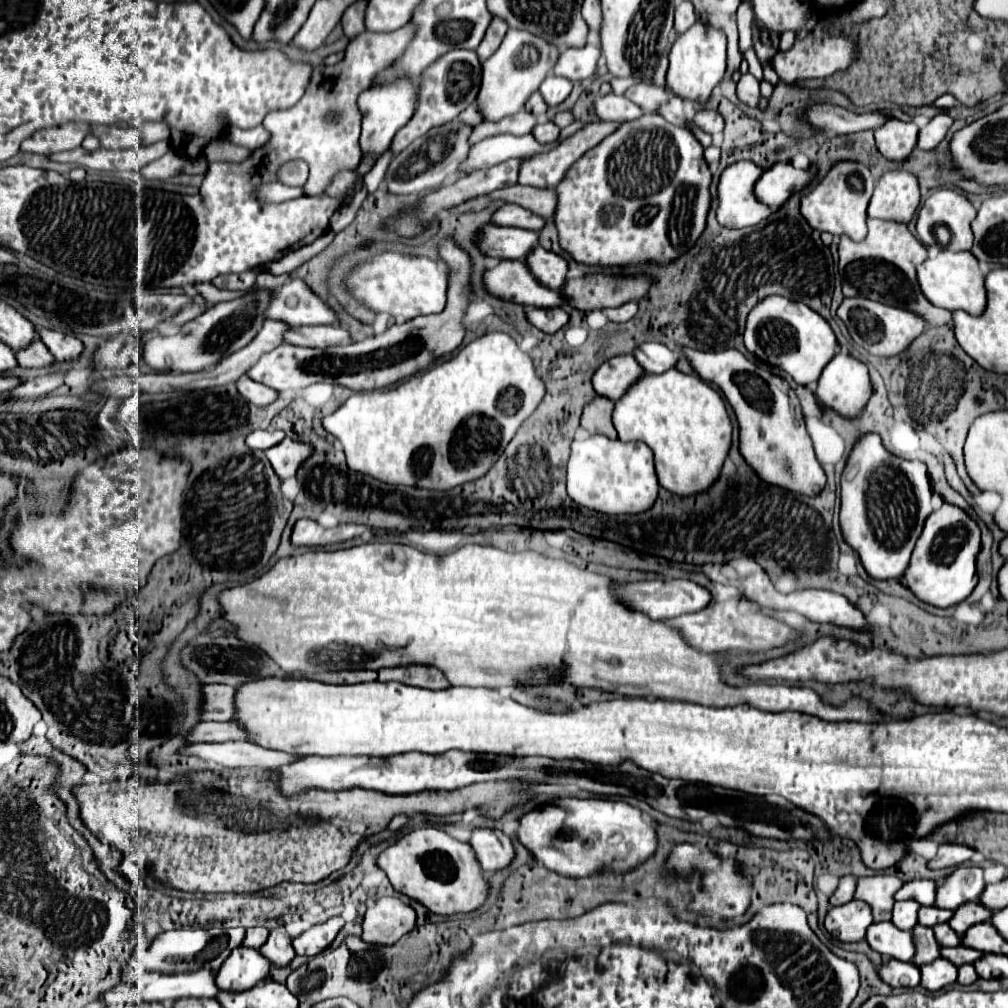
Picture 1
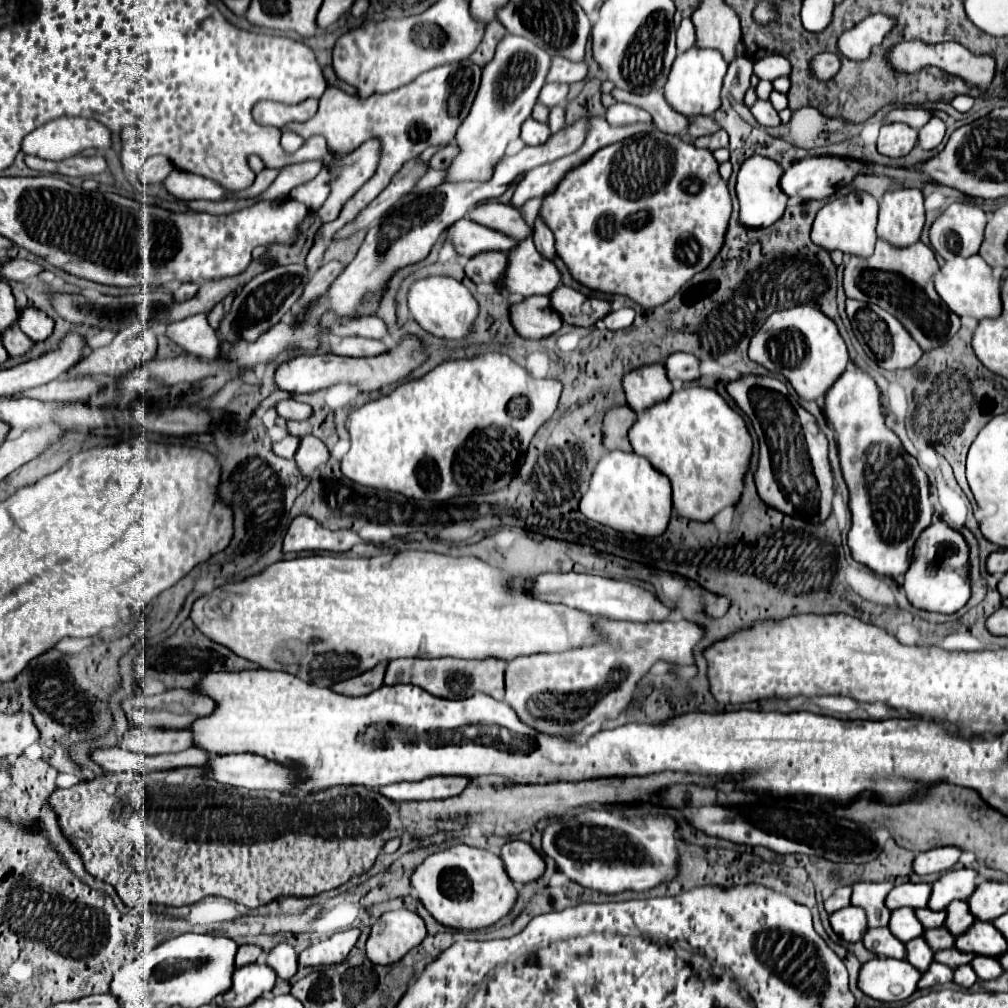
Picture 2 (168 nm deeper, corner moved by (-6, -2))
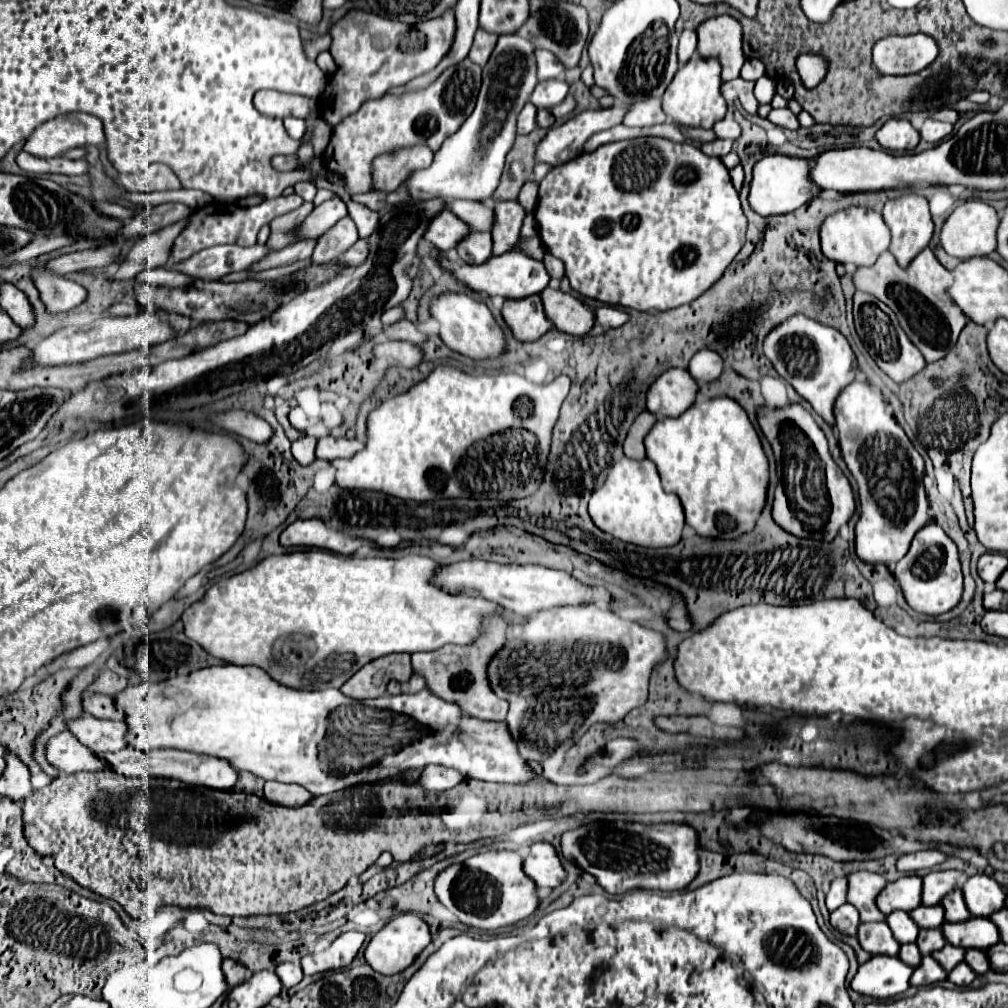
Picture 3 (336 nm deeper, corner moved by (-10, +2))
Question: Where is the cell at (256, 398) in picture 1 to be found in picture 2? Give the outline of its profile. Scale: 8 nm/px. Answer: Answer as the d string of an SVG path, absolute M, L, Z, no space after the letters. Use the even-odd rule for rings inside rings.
M293 397L277 401L275 409L277 409L279 417L283 417L283 419L305 419L305 417L311 415L311 407L305 405L305 403L295 401Z

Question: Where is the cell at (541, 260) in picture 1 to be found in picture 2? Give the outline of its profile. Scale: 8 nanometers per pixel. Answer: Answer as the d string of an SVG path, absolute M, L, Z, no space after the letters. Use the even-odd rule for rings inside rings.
M523 239L519 243L519 247L515 247L515 251L511 251L511 255L509 255L507 283L503 283L503 287L499 287L499 289L507 289L509 293L521 293L525 297L531 297L531 295L551 295L559 283L561 283L561 273L555 267L555 263L551 259L545 259L535 249L533 239Z

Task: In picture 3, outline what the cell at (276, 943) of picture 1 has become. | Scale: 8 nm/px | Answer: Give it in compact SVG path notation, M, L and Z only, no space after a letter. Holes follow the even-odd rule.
M281 963L277 965L275 973L279 975L281 983L289 989L289 987L295 987L301 979L303 979L303 971L301 971L301 965L299 963Z

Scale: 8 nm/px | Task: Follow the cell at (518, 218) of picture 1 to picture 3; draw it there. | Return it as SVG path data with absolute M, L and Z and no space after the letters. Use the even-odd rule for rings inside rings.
M449 201L449 211L453 211L463 223L467 223L475 231L491 231L493 227L493 209L491 203L475 203L475 201Z

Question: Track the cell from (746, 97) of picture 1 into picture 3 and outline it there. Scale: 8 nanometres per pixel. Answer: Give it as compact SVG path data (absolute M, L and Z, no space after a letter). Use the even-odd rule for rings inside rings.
M773 109L767 117L771 123L779 125L779 127L785 127L785 129L799 129L799 119L789 111L789 109Z

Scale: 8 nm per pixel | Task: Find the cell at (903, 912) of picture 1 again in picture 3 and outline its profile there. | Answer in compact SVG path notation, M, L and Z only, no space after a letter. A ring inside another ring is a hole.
M895 911L895 913L887 915L887 925L891 927L893 937L899 939L899 943L915 943L919 927L913 923L909 913Z

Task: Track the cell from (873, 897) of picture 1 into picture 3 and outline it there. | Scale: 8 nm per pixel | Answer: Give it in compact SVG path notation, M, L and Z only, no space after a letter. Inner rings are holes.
M855 871L847 875L849 889L847 889L847 901L857 907L861 921L885 921L885 915L877 909L875 897L879 891L887 885L885 877L871 871Z

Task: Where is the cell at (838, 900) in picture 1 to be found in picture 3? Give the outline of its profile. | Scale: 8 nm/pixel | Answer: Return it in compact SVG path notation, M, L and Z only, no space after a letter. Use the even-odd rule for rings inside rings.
M837 877L837 879L833 879L831 889L827 893L827 909L835 911L845 901L847 901L847 879L845 877Z

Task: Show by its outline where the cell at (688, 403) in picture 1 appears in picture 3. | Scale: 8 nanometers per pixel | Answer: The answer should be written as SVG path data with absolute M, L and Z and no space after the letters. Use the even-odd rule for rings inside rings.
M717 397L705 403L697 401L677 419L663 417L649 431L645 439L645 449L647 449L647 459L651 459L657 465L663 487L681 499L687 523L701 537L731 541L755 529L755 523L767 501L769 461L763 453L753 423L749 421L745 409L739 403L735 403L729 397Z

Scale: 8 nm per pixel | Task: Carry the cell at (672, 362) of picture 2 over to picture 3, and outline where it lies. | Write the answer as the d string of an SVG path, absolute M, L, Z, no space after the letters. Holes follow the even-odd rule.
M701 349L693 355L689 363L689 373L699 381L699 383L709 383L715 381L723 373L723 359L711 349Z

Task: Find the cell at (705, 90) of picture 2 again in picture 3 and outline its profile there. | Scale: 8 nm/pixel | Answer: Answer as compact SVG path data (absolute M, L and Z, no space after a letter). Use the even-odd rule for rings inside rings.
M697 53L691 61L675 73L671 85L663 95L663 111L671 123L679 127L701 127L713 129L713 123L723 119L727 113L727 103L719 91L721 87L721 67L717 59L701 59Z

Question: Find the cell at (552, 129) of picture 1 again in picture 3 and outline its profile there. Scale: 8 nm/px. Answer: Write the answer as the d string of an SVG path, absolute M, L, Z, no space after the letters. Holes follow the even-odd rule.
M527 103L527 105L523 107L523 111L521 111L519 117L517 117L517 133L519 133L519 135L527 135L527 133L531 133L531 131L537 127L537 123L535 123L535 113L537 113L537 109L535 109L531 103Z

